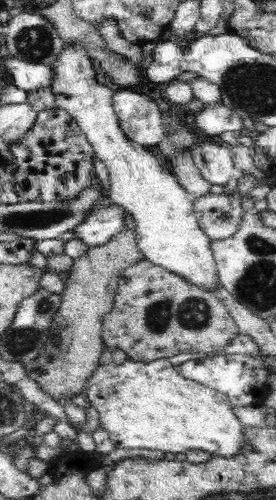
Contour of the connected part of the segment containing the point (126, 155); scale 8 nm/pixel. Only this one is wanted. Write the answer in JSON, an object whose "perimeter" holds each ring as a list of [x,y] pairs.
{"perimeter":[[[71,43],[65,45],[59,58],[51,64],[51,67],[53,67],[53,80],[51,80],[50,89],[55,94],[56,105],[77,121],[79,128],[92,144],[94,154],[105,163],[110,176],[111,202],[122,206],[135,219],[136,242],[142,254],[155,266],[178,274],[191,284],[213,293],[213,290],[220,284],[217,265],[215,265],[210,246],[213,241],[198,223],[195,211],[193,211],[191,195],[178,183],[176,175],[161,163],[161,157],[158,154],[153,155],[147,147],[142,147],[125,136],[112,106],[114,92],[97,81],[97,66],[85,51],[85,47],[81,44],[71,45]]]}

